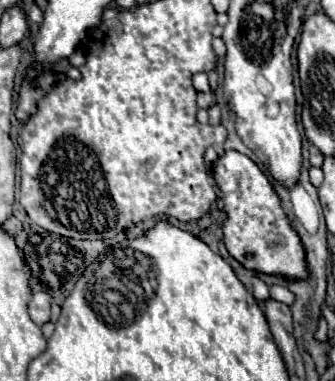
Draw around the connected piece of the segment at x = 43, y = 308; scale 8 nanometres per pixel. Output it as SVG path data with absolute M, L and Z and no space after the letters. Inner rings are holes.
M36 292L32 296L32 302L30 302L28 310L30 310L30 318L38 326L50 322L50 296L46 292Z

